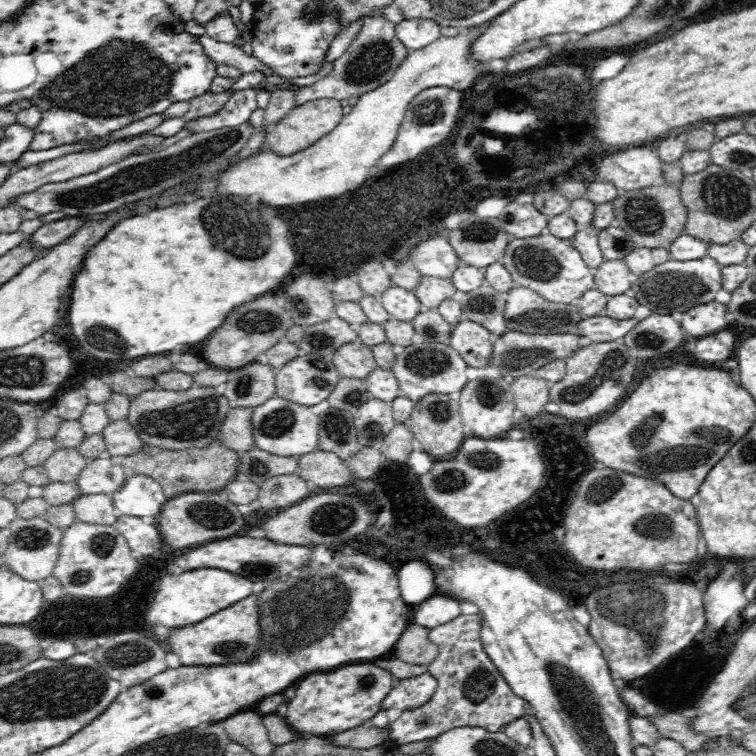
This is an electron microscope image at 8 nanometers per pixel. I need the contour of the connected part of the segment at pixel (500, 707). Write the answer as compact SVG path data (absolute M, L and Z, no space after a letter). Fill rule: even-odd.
M458 615L454 620L428 630L428 639L438 646L438 656L427 665L427 673L437 680L436 692L428 702L418 708L405 710L390 727L389 740L398 745L420 742L426 738L439 737L440 734L458 727L480 727L488 732L496 732L501 726L513 720L522 718L530 712L528 702L514 694L508 683L499 674L496 665L484 652L480 632L482 628L481 615Z

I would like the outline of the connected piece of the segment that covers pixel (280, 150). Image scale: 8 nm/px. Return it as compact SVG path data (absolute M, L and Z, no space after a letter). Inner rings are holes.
M321 98L292 109L284 118L267 130L265 140L268 148L278 155L288 156L312 146L331 130L334 130L343 117L342 108L339 100Z

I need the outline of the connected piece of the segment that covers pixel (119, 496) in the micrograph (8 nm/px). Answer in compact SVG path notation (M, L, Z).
M128 472L122 486L111 493L118 516L134 516L155 520L168 497L163 486L151 476Z

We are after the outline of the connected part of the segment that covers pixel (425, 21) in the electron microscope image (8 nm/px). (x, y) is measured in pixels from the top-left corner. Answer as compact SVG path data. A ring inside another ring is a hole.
M404 18L396 26L396 38L410 51L415 51L442 37L439 23L433 18Z

